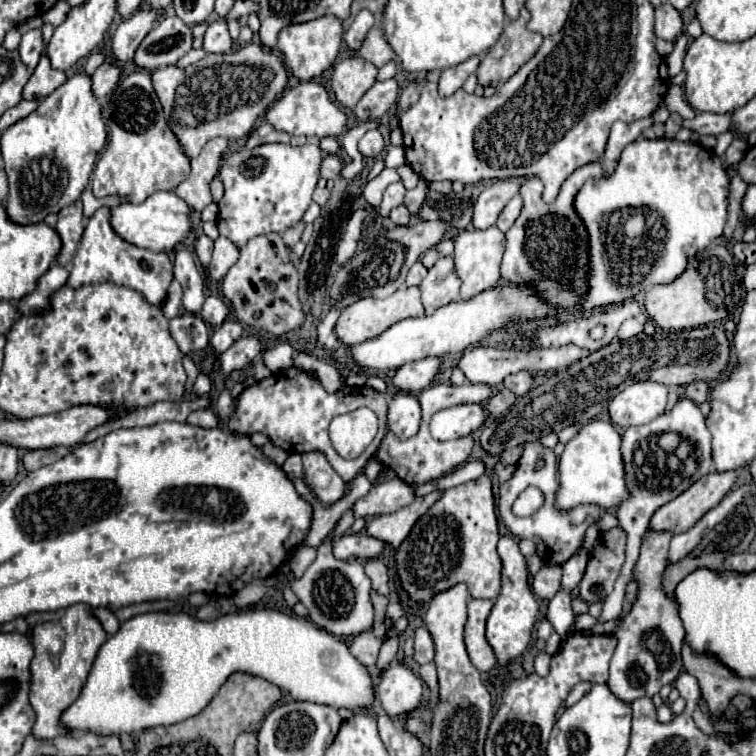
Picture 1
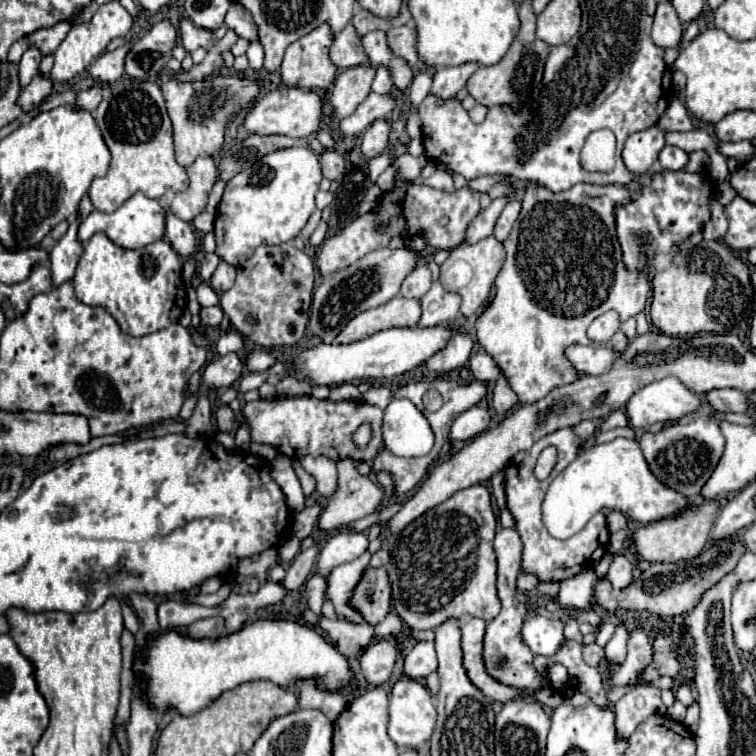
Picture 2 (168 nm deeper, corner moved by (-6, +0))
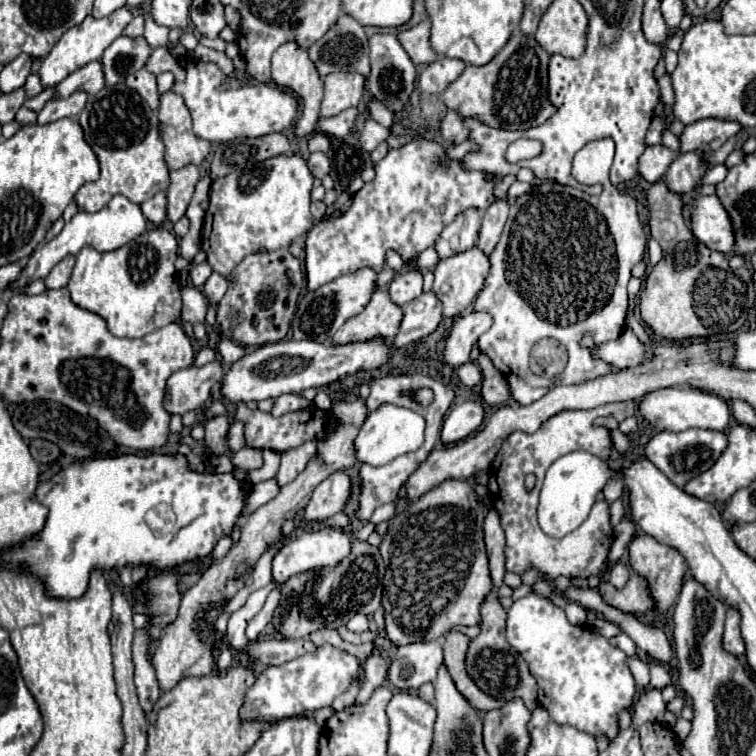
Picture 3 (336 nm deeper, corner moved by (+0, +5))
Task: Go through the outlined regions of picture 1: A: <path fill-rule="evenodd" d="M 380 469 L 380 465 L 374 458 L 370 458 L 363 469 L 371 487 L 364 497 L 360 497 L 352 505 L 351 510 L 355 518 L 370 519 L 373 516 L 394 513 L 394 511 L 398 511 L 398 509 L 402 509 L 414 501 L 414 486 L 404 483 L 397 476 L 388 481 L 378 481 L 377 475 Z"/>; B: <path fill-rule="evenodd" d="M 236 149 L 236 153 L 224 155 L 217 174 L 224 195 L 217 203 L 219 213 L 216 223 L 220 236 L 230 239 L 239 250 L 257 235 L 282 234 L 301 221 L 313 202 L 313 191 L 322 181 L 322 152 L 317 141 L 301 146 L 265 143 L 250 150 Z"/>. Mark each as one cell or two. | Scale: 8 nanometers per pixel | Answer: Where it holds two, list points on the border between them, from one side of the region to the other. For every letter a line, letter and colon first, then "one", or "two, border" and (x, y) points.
A: one
B: one

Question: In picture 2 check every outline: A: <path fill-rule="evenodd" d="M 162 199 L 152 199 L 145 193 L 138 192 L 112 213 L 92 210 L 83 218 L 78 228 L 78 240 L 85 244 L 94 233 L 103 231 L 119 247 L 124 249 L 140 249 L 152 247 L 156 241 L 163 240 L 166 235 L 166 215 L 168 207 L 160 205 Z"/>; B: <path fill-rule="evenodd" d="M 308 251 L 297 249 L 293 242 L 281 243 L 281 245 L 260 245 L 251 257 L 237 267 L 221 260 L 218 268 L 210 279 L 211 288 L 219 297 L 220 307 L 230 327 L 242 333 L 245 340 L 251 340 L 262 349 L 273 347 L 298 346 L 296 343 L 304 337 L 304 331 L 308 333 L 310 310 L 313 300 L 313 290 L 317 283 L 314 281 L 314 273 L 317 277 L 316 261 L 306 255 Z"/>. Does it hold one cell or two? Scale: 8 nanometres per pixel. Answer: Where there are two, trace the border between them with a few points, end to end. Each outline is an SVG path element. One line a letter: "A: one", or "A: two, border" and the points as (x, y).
A: one
B: two, border (237, 268), (233, 285), (219, 294)

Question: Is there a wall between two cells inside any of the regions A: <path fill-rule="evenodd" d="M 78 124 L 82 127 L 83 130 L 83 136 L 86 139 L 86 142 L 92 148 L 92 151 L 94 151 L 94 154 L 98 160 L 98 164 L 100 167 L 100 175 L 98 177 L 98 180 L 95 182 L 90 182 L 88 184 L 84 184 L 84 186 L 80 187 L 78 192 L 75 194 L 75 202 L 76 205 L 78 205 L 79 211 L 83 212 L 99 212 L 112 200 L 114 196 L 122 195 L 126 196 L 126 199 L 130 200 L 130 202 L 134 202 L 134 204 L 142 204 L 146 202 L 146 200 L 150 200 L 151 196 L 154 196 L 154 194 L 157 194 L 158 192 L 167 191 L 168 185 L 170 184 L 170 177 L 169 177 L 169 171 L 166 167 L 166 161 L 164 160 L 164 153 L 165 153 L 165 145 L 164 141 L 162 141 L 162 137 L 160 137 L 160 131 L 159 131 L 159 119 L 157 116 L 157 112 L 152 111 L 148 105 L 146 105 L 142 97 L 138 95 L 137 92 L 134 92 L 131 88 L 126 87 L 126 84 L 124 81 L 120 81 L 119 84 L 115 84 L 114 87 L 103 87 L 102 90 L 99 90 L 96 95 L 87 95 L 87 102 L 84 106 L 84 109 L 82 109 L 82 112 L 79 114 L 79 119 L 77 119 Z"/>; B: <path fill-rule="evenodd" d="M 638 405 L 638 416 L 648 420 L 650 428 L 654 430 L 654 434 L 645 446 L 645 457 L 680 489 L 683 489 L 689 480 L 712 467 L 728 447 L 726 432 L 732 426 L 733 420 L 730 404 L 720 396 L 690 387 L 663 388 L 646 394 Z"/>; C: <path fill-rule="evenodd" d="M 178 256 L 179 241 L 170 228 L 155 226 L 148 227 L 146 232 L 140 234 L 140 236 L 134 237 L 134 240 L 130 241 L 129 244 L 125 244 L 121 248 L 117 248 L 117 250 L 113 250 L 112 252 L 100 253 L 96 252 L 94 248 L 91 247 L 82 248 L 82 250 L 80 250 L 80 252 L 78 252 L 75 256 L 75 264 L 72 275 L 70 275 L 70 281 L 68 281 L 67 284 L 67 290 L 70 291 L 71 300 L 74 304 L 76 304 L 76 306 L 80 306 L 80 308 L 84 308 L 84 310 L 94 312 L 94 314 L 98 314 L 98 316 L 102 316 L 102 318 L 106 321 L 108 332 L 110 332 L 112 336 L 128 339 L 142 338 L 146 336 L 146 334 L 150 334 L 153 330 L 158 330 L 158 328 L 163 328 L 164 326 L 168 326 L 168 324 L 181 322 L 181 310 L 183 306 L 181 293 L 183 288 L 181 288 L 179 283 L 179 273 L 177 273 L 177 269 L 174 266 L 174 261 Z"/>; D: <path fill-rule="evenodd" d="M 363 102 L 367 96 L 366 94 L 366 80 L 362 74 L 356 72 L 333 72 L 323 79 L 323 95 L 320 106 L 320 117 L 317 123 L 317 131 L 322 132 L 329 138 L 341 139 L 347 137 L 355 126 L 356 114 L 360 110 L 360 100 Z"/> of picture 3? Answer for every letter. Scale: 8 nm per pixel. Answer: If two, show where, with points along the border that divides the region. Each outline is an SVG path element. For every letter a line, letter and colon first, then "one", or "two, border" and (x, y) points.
A: one
B: two, border (654, 432), (657, 430), (677, 432), (689, 427), (725, 432)
C: one
D: two, border (359, 108), (352, 106), (334, 115), (321, 117)

